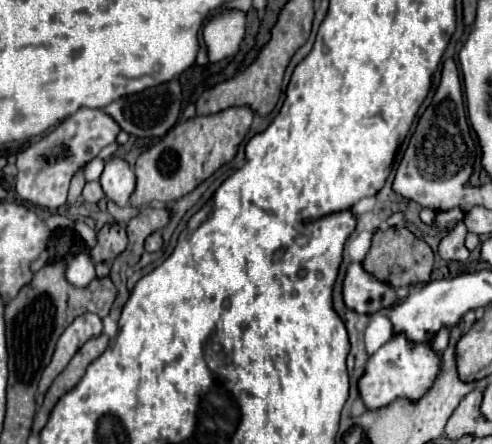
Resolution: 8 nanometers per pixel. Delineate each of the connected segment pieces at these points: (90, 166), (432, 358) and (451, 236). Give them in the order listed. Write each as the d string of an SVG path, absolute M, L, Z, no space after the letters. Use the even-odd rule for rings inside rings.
M94 158L92 162L88 162L86 168L84 168L84 178L86 178L86 182L98 180L100 174L102 174L102 170L104 170L104 164L106 164L106 162L104 162L102 158Z
M404 334L392 336L390 342L380 346L366 364L362 378L358 380L358 392L368 406L368 410L388 406L392 400L404 396L410 400L418 400L434 382L440 370L440 354L430 348L430 344L412 344L404 338Z
M458 222L454 230L450 230L442 242L440 242L440 248L438 248L438 254L440 258L444 260L458 260L458 262L464 262L468 258L468 248L464 246L464 238L466 238L466 224L464 222Z

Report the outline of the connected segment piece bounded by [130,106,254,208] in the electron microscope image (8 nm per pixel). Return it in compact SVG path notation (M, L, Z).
M248 106L228 108L212 116L196 116L186 122L176 124L158 144L142 152L136 160L136 190L130 196L130 206L142 208L150 202L174 202L190 194L198 184L210 178L218 168L228 164L236 152L248 128L252 124L254 112Z

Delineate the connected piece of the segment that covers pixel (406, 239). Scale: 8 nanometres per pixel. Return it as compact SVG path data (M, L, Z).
M388 228L378 230L372 238L372 246L362 262L364 270L372 274L376 280L388 284L390 288L408 288L412 284L424 284L430 280L434 264L434 254L430 246L422 240L418 240L410 230L406 228Z

